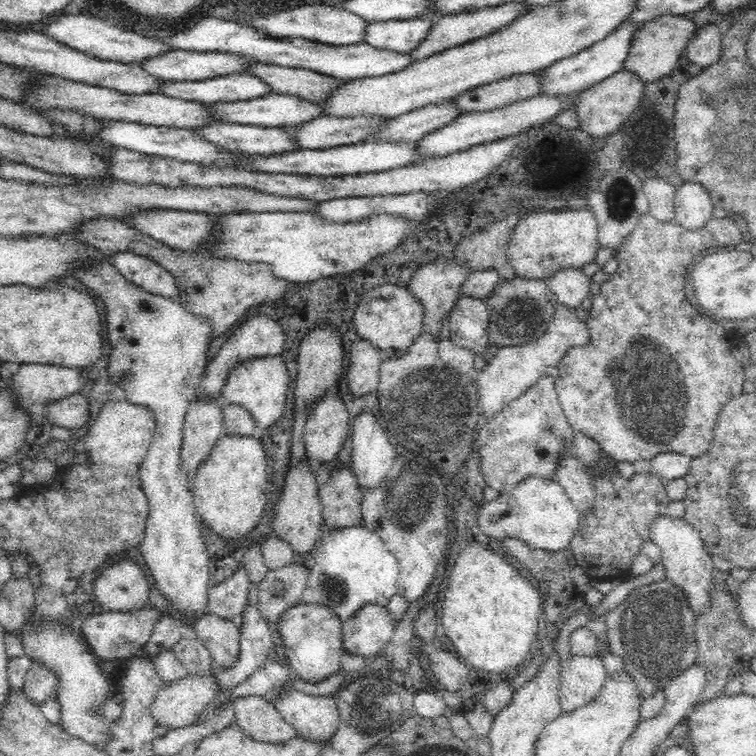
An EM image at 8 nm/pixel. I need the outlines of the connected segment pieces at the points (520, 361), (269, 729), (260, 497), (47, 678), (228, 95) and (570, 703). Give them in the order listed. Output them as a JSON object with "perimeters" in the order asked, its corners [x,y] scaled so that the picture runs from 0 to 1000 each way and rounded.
{"perimeters":[[[[739,402],[717,444],[701,452],[660,459],[657,467],[644,479],[642,488],[626,495],[634,519],[638,557],[651,553],[671,533],[690,524],[708,505],[712,505],[713,500],[722,496],[725,484],[737,484],[751,463],[763,458],[778,458],[780,446],[783,442],[770,415]]],[[[347,922],[315,923],[308,929],[308,938],[311,956],[339,981],[377,983],[396,974],[386,959],[376,955],[365,935],[352,930]]],[[[296,577],[262,618],[250,646],[257,657],[259,683],[266,693],[291,712],[319,712],[339,698],[354,667],[352,646],[351,582],[332,577]]],[[[44,877],[34,886],[32,919],[38,929],[46,933],[56,931],[61,926],[75,925],[79,913],[79,898],[60,880]]],[[[303,98],[262,108],[222,107],[214,124],[251,134],[286,138],[344,130],[360,123],[360,115],[339,99]]],[[[759,866],[743,873],[738,884],[738,922],[745,942],[762,939],[782,929],[803,897],[795,870]]]]}

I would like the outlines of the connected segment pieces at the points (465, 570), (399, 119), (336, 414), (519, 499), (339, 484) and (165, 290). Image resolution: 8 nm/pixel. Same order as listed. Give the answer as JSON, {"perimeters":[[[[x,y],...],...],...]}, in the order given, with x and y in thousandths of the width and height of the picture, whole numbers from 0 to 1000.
{"perimeters":[[[[632,717],[619,720],[614,728],[601,733],[601,751],[593,763],[593,780],[585,794],[585,827],[598,848],[607,869],[630,889],[661,889],[677,892],[692,874],[701,869],[702,853],[710,844],[713,817],[717,812],[717,792],[712,778],[685,758],[672,745],[667,731],[638,725]]],[[[604,130],[569,135],[563,140],[520,155],[515,165],[491,185],[521,187],[534,184],[552,188],[569,177],[574,177],[575,172],[599,163],[611,149],[616,148],[604,140]]],[[[446,515],[434,517],[409,552],[401,571],[406,606],[437,614],[452,595],[466,558]]],[[[701,631],[677,648],[661,652],[652,663],[642,663],[632,677],[634,700],[653,717],[669,710],[688,714],[704,725],[730,731],[751,726],[766,700],[769,684],[742,640],[735,635]]],[[[463,615],[437,624],[430,639],[421,644],[427,690],[434,698],[462,700],[476,693],[479,651]]],[[[173,333],[152,335],[149,351],[167,370],[188,381],[192,386],[209,389],[231,398],[238,397],[241,392],[241,381],[235,380],[235,370],[224,357],[220,357],[216,352],[212,352],[208,347],[204,347],[204,344],[196,340],[189,340]]]]}

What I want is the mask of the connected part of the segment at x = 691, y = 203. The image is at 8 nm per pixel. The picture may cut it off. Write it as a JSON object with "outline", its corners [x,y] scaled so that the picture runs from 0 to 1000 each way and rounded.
{"outline":[[[906,241],[893,250],[893,294],[910,304],[923,304],[942,290],[944,276],[931,246]]]}

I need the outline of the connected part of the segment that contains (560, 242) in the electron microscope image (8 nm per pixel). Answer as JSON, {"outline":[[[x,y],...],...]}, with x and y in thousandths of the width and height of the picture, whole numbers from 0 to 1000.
{"outline":[[[778,274],[769,278],[720,275],[689,288],[675,316],[669,341],[683,368],[724,373],[743,356],[769,357],[772,349],[786,347],[791,329],[791,296]]]}

